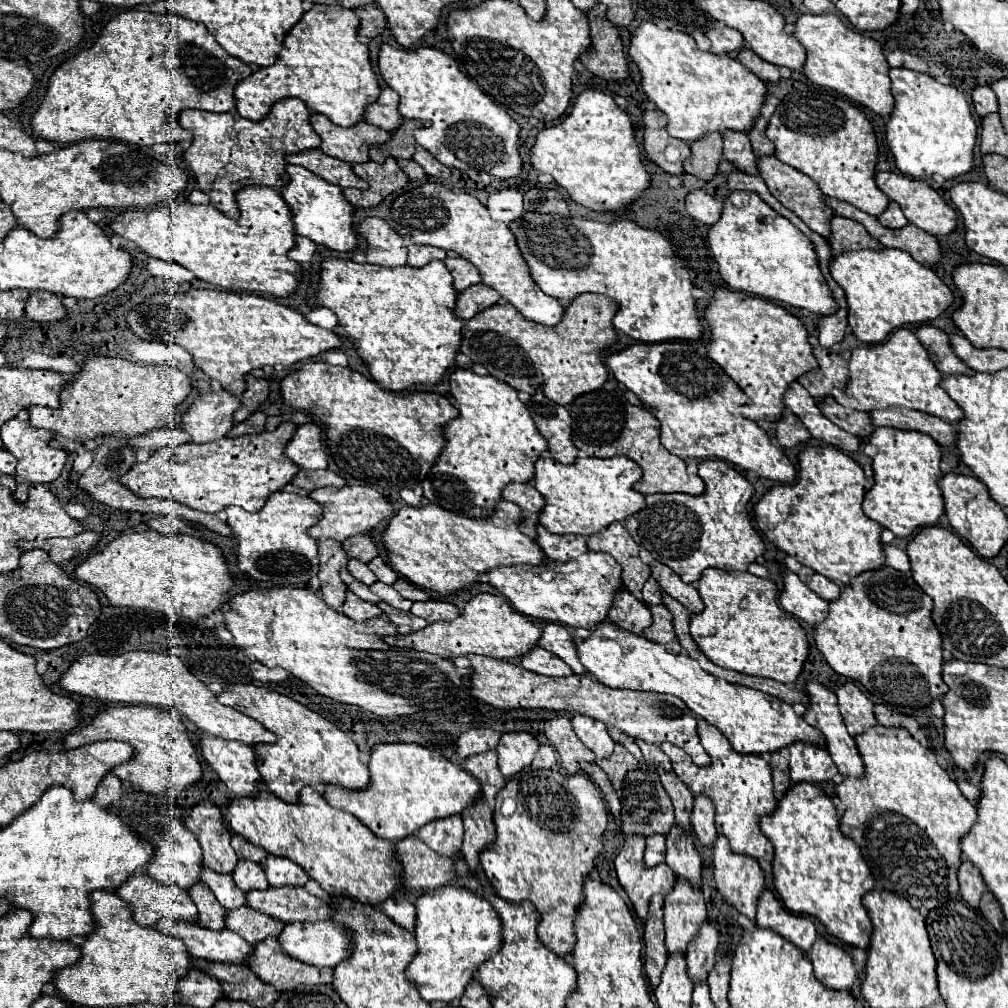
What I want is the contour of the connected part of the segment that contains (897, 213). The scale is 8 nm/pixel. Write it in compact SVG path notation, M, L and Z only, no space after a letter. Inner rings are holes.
M890 201L890 203L888 203L888 209L886 209L882 215L878 215L878 221L880 221L884 227L892 227L892 229L900 229L900 227L908 225L902 209L900 209L894 201Z

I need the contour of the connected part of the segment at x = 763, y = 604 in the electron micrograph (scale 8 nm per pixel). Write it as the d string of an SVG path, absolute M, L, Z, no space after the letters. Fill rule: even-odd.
M706 569L698 581L704 611L690 617L690 635L700 651L718 667L738 673L794 683L808 657L808 639L798 619L778 603L778 587L750 573Z

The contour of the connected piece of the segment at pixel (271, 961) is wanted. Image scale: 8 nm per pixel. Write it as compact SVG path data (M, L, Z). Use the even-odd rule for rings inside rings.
M266 937L264 941L256 943L252 949L252 957L248 957L246 965L276 991L296 989L300 985L332 983L332 969L316 969L284 955L274 937Z

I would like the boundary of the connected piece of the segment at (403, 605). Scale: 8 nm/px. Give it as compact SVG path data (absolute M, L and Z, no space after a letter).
M376 581L370 589L372 589L372 593L376 593L382 601L386 601L386 603L388 603L390 607L394 607L394 609L400 609L400 611L410 611L410 607L412 607L412 601L408 601L408 599L400 597L400 593L398 593L394 587L386 585L386 583Z

